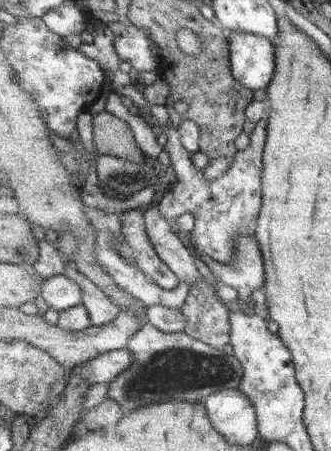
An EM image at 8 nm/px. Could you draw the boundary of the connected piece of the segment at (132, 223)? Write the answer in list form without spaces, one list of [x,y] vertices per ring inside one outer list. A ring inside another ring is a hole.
[[[139,208],[127,209],[122,216],[122,227],[126,249],[139,269],[159,286],[167,290],[177,288],[181,279],[158,256],[146,229],[144,212]]]

